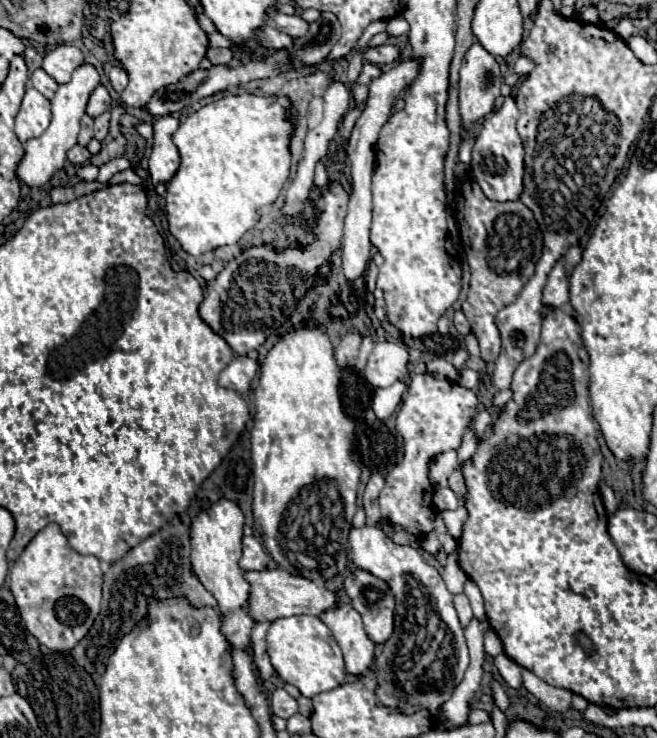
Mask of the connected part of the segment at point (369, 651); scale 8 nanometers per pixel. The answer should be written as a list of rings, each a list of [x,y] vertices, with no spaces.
[[[344,598],[344,600],[340,600],[338,606],[322,612],[320,620],[332,630],[334,640],[338,642],[338,646],[344,654],[346,672],[352,676],[366,674],[372,666],[376,646],[366,636],[362,618],[352,608],[352,604]]]

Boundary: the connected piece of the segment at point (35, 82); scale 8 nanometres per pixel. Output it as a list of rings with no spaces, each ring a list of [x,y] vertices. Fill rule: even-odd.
[[[42,68],[34,70],[34,74],[32,74],[32,78],[30,78],[30,84],[32,84],[38,92],[42,92],[46,98],[52,98],[54,92],[56,92],[56,88],[58,88],[56,80],[54,80],[52,76],[48,76]]]

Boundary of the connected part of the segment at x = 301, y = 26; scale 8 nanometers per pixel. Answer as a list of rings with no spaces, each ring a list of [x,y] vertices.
[[[276,14],[274,16],[274,24],[276,30],[292,36],[292,38],[300,38],[308,32],[308,22],[304,22],[300,16],[286,16],[286,14]]]

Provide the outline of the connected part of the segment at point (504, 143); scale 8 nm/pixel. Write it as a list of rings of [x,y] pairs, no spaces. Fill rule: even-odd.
[[[512,96],[504,98],[502,108],[496,114],[490,114],[484,118],[478,136],[476,136],[476,144],[472,148],[472,170],[474,170],[474,162],[482,168],[482,176],[480,176],[480,186],[482,192],[496,202],[506,202],[506,200],[518,200],[520,192],[522,192],[522,176],[524,176],[524,148],[522,148],[522,140],[516,132],[516,120],[518,120],[520,112],[516,108],[516,102]]]

